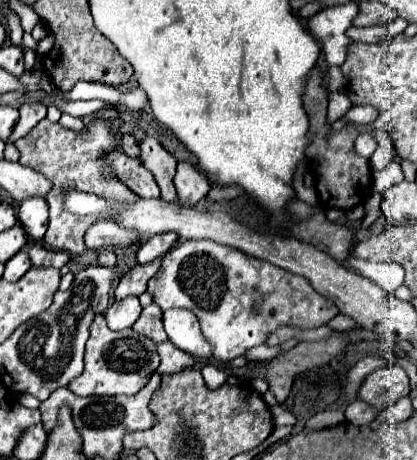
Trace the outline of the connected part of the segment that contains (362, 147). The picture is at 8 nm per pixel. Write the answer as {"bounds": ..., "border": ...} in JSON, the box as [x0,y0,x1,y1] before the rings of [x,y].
{"bounds":[355,131,377,157],"border":[[[365,131],[365,133],[361,133],[357,137],[357,141],[355,141],[355,151],[357,153],[361,153],[365,157],[371,157],[375,149],[377,149],[377,141],[375,141],[375,137],[373,137],[371,131]]]}

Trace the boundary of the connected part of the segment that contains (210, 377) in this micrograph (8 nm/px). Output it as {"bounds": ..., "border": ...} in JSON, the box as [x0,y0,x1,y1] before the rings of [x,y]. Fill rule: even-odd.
{"bounds":[201,365,229,389],"border":[[[205,365],[205,367],[201,369],[201,373],[203,373],[205,385],[207,385],[209,389],[221,387],[221,385],[227,381],[227,377],[229,377],[229,373],[227,373],[225,369],[217,367],[217,365]]]}

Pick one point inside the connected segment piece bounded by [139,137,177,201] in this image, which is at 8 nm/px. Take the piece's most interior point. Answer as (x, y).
(162, 164)

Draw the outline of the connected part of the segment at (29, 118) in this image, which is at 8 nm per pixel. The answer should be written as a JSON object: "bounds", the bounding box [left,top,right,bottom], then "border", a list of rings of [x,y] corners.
{"bounds":[9,103,47,143],"border":[[[23,103],[23,105],[19,107],[19,111],[21,111],[21,119],[19,119],[19,123],[15,125],[15,131],[13,131],[13,135],[9,137],[9,143],[25,137],[25,135],[27,135],[41,119],[45,119],[45,115],[47,115],[47,107],[45,107],[43,103]]]}

